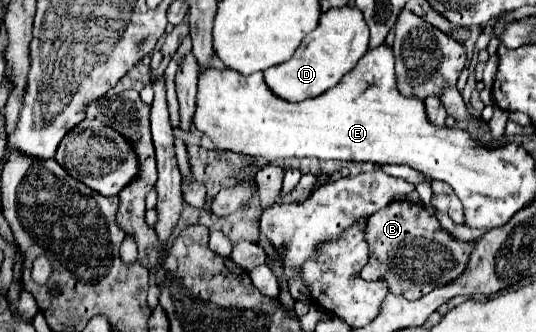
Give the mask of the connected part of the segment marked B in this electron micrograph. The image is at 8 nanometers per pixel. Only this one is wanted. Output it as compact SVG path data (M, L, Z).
M390 202L368 218L368 244L372 258L382 262L382 276L392 294L418 300L434 288L454 282L468 266L474 242L460 242L446 232L426 208L410 202Z

